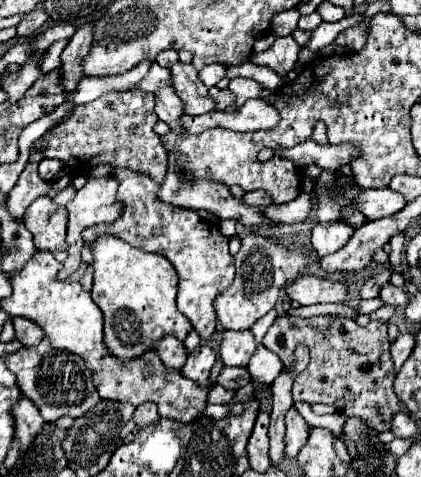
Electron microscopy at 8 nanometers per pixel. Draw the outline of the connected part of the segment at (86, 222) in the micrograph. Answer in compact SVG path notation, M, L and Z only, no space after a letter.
M104 176L104 178L88 178L88 182L76 192L74 200L70 200L66 204L70 218L68 218L68 258L62 266L62 270L58 272L58 280L66 280L70 274L74 274L78 270L78 266L82 264L80 252L82 252L82 230L94 224L100 224L104 220L114 222L120 214L122 214L122 202L118 202L116 198L118 192L118 180L114 176Z

